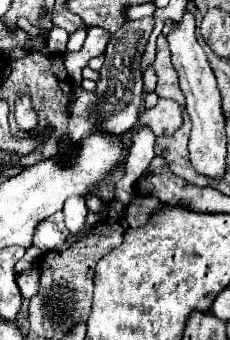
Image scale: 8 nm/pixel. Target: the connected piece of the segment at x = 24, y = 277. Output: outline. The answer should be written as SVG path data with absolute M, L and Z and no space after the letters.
M30 268L30 270L24 270L16 276L16 282L18 282L18 288L22 292L22 296L26 300L30 300L34 294L38 294L40 290L40 272L36 268Z

